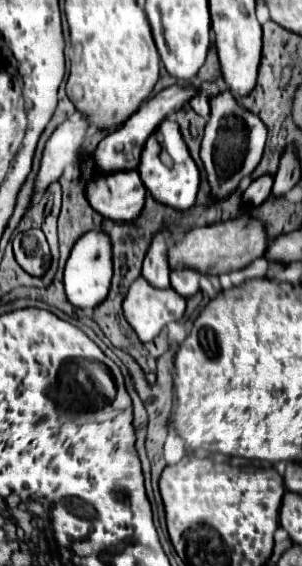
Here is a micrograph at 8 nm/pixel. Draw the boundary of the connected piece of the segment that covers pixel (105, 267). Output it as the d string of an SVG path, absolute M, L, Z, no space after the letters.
M87 232L83 234L77 244L71 250L71 256L65 264L65 292L67 300L81 310L93 310L99 306L101 300L107 298L109 294L109 284L111 284L111 274L113 274L113 264L111 264L111 254L109 254L109 238L101 232Z

